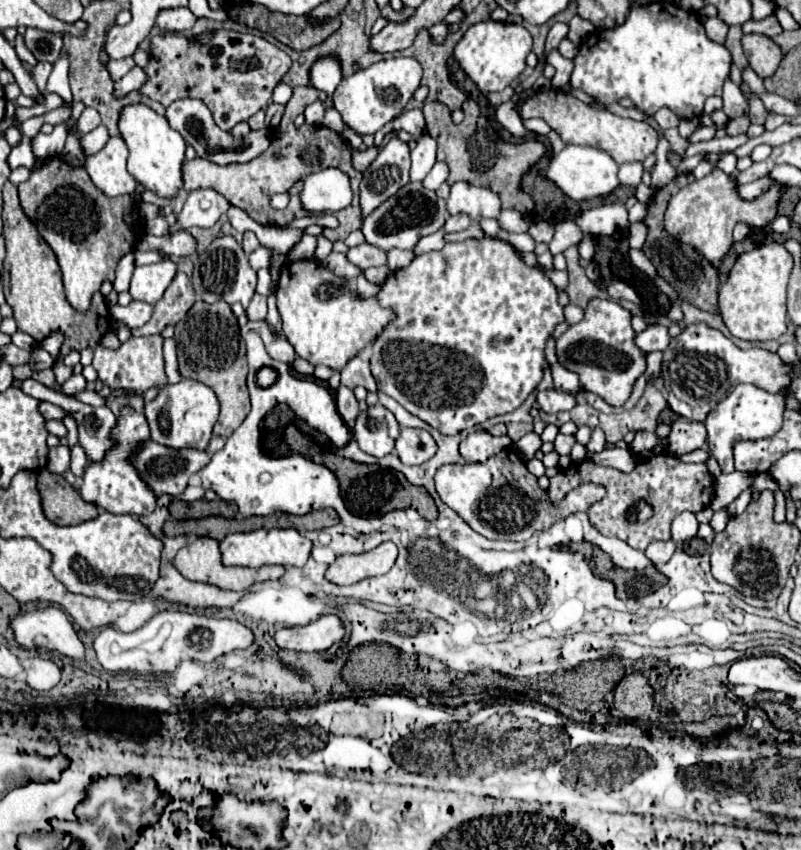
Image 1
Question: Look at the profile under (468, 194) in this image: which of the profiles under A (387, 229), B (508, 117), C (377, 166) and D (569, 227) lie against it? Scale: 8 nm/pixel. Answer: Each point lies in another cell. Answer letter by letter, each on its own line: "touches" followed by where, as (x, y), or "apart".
A: touches (446, 208)
B: apart
C: apart
D: apart

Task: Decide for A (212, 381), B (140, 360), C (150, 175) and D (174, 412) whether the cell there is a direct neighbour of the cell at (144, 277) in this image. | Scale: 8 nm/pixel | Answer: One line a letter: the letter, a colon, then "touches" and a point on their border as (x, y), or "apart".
A: apart
B: apart
C: apart
D: apart

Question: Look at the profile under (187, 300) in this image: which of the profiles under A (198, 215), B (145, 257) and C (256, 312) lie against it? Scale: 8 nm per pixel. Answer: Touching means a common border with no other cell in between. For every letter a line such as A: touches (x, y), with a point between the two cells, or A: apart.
A: apart
B: apart
C: apart

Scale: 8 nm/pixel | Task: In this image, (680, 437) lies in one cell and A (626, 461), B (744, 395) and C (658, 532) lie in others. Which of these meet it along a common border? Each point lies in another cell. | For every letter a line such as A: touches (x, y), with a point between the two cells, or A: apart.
A: apart
B: touches (705, 429)
C: touches (672, 454)

